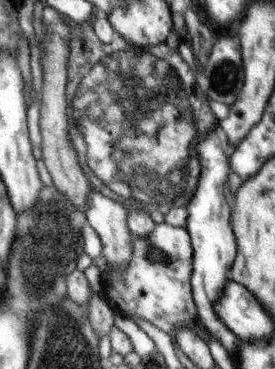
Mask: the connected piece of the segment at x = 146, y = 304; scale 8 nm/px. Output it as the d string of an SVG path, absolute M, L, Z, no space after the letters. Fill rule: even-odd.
M161 223L155 225L150 235L144 238L134 237L131 234L132 254L129 265L122 271L121 269L110 269L108 261L104 257L95 258L92 264L99 267L101 276L105 281L106 289L100 293L108 301L108 304L115 310L129 319L138 316L152 323L156 328L165 331L168 335L174 334L177 328L194 328L197 320L197 309L193 303L192 293L192 242L189 240L189 233L182 227L174 227Z

